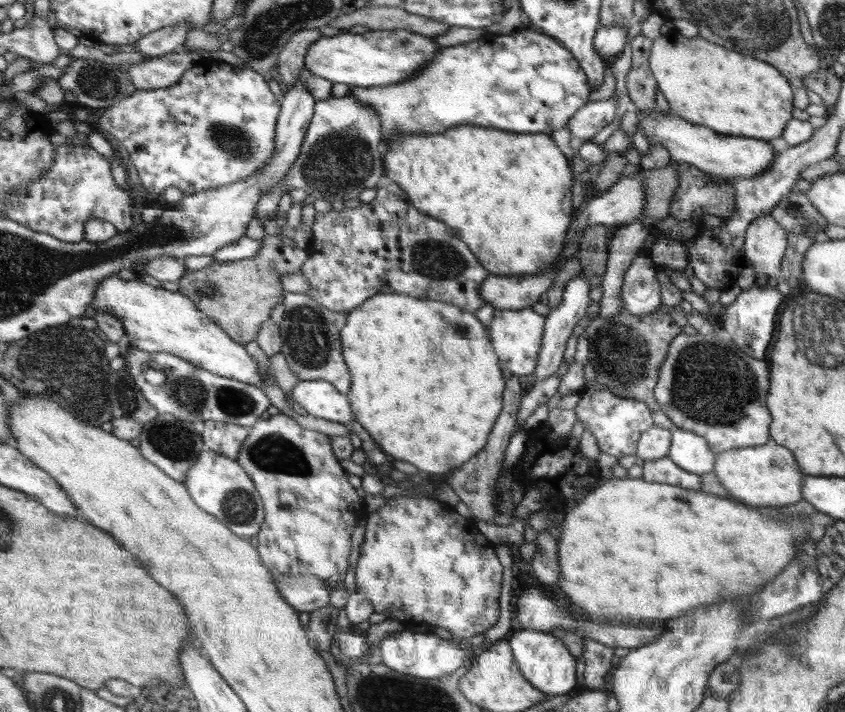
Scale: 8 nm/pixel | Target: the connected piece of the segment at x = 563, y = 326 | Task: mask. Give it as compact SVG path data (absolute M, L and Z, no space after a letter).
M580 271L576 277L571 279L565 286L561 304L551 310L546 318L546 328L544 329L544 338L542 349L539 350L539 365L536 366L534 378L537 381L544 380L550 375L555 374L559 365L563 361L564 350L566 349L567 339L573 334L573 328L576 323L586 315L586 310L590 305L590 272Z

